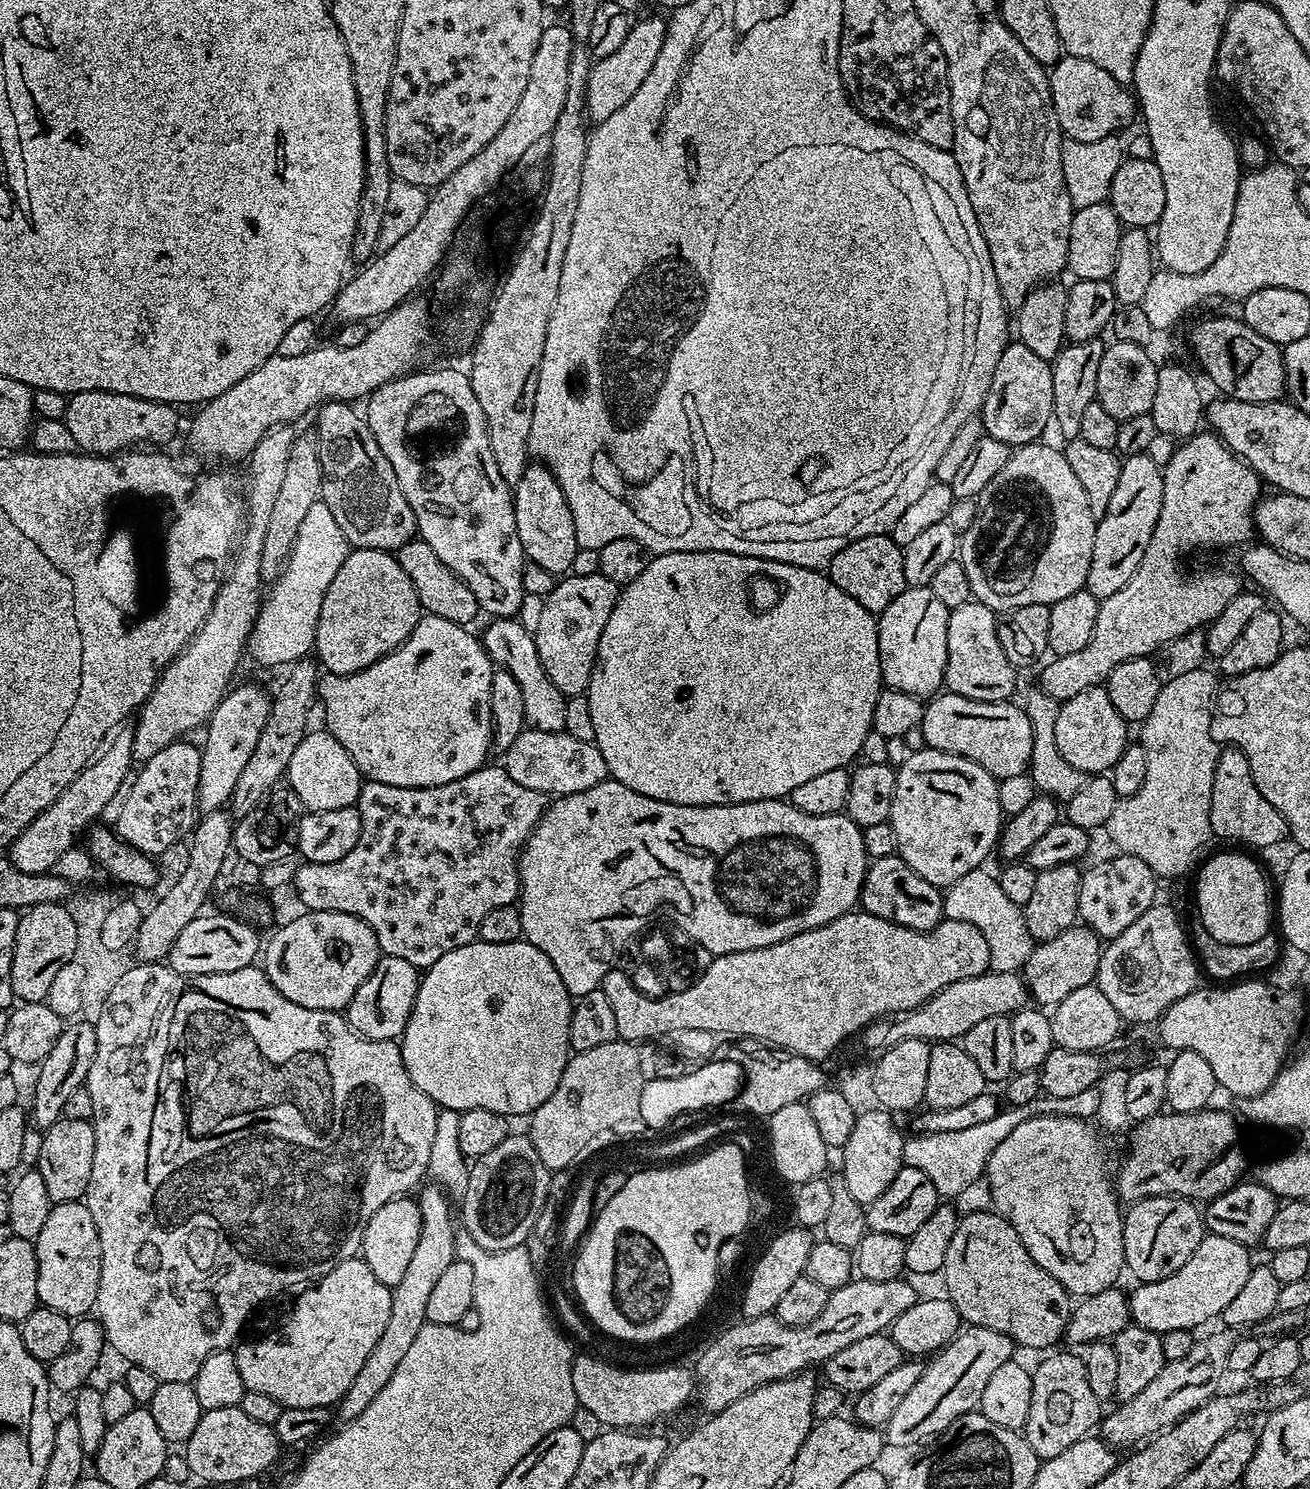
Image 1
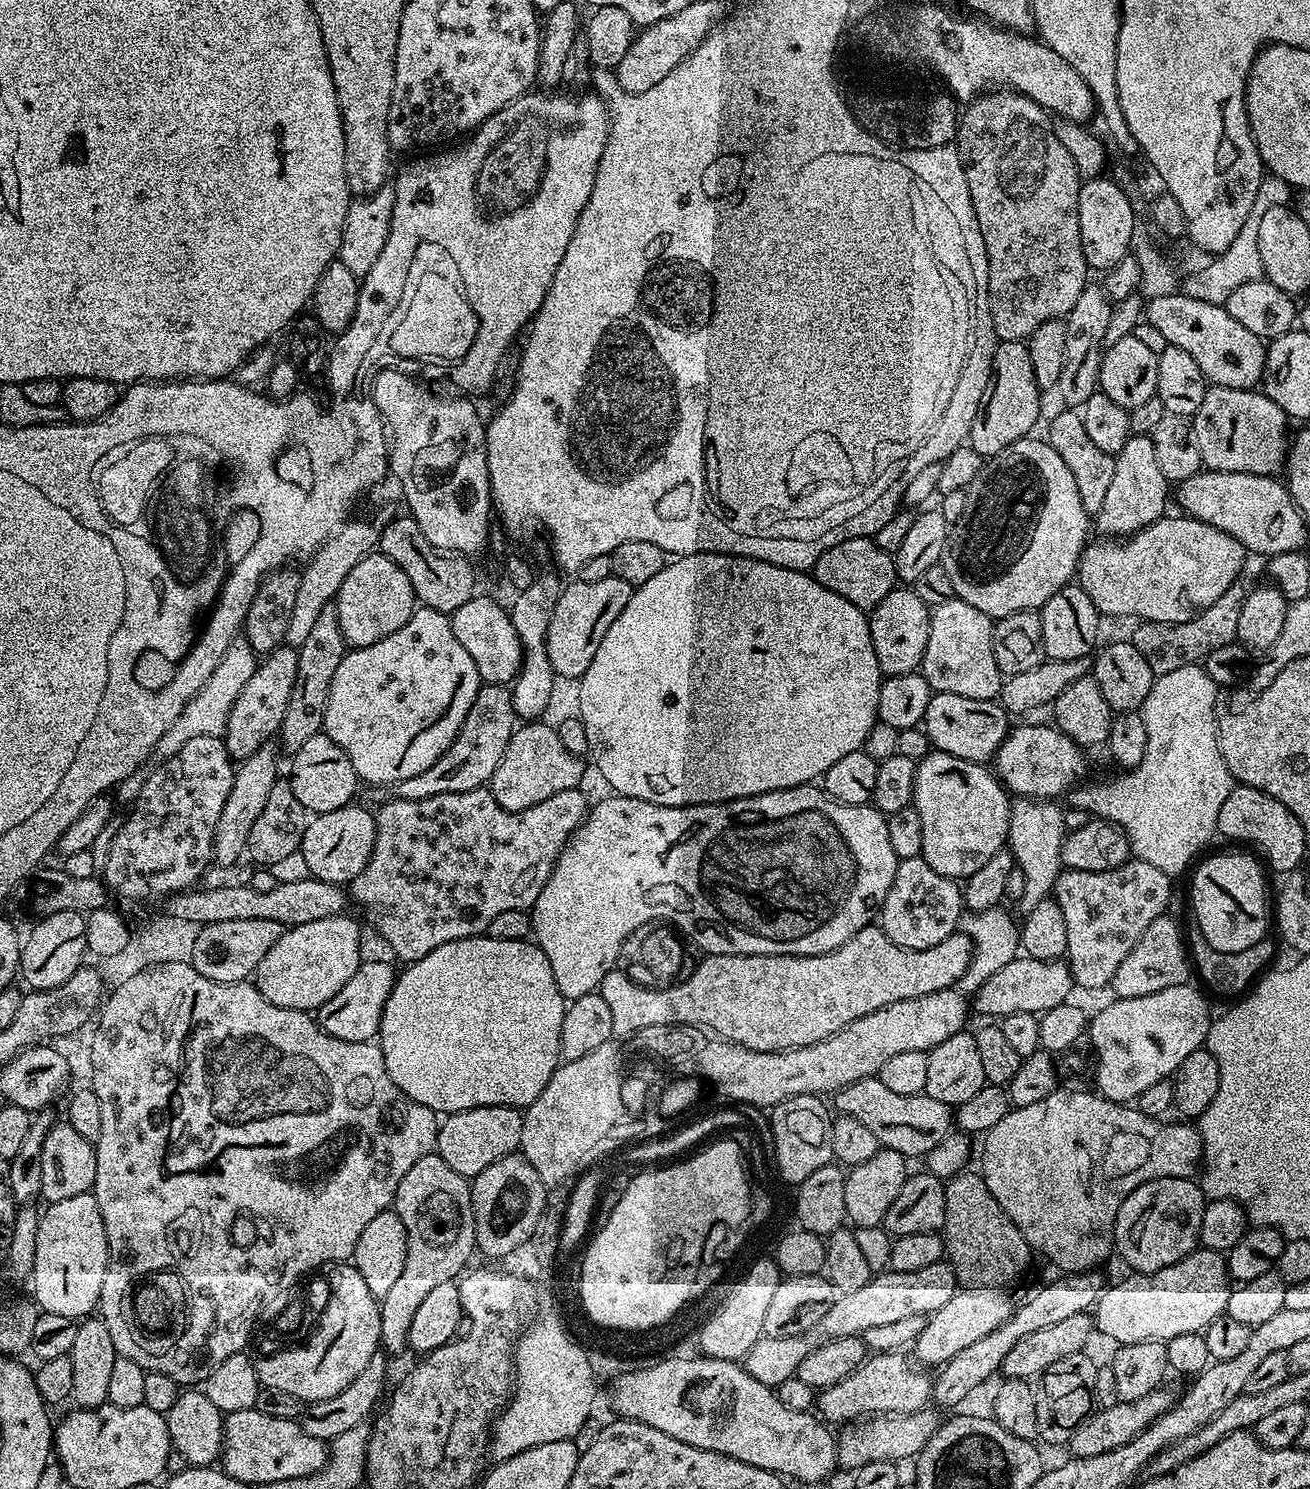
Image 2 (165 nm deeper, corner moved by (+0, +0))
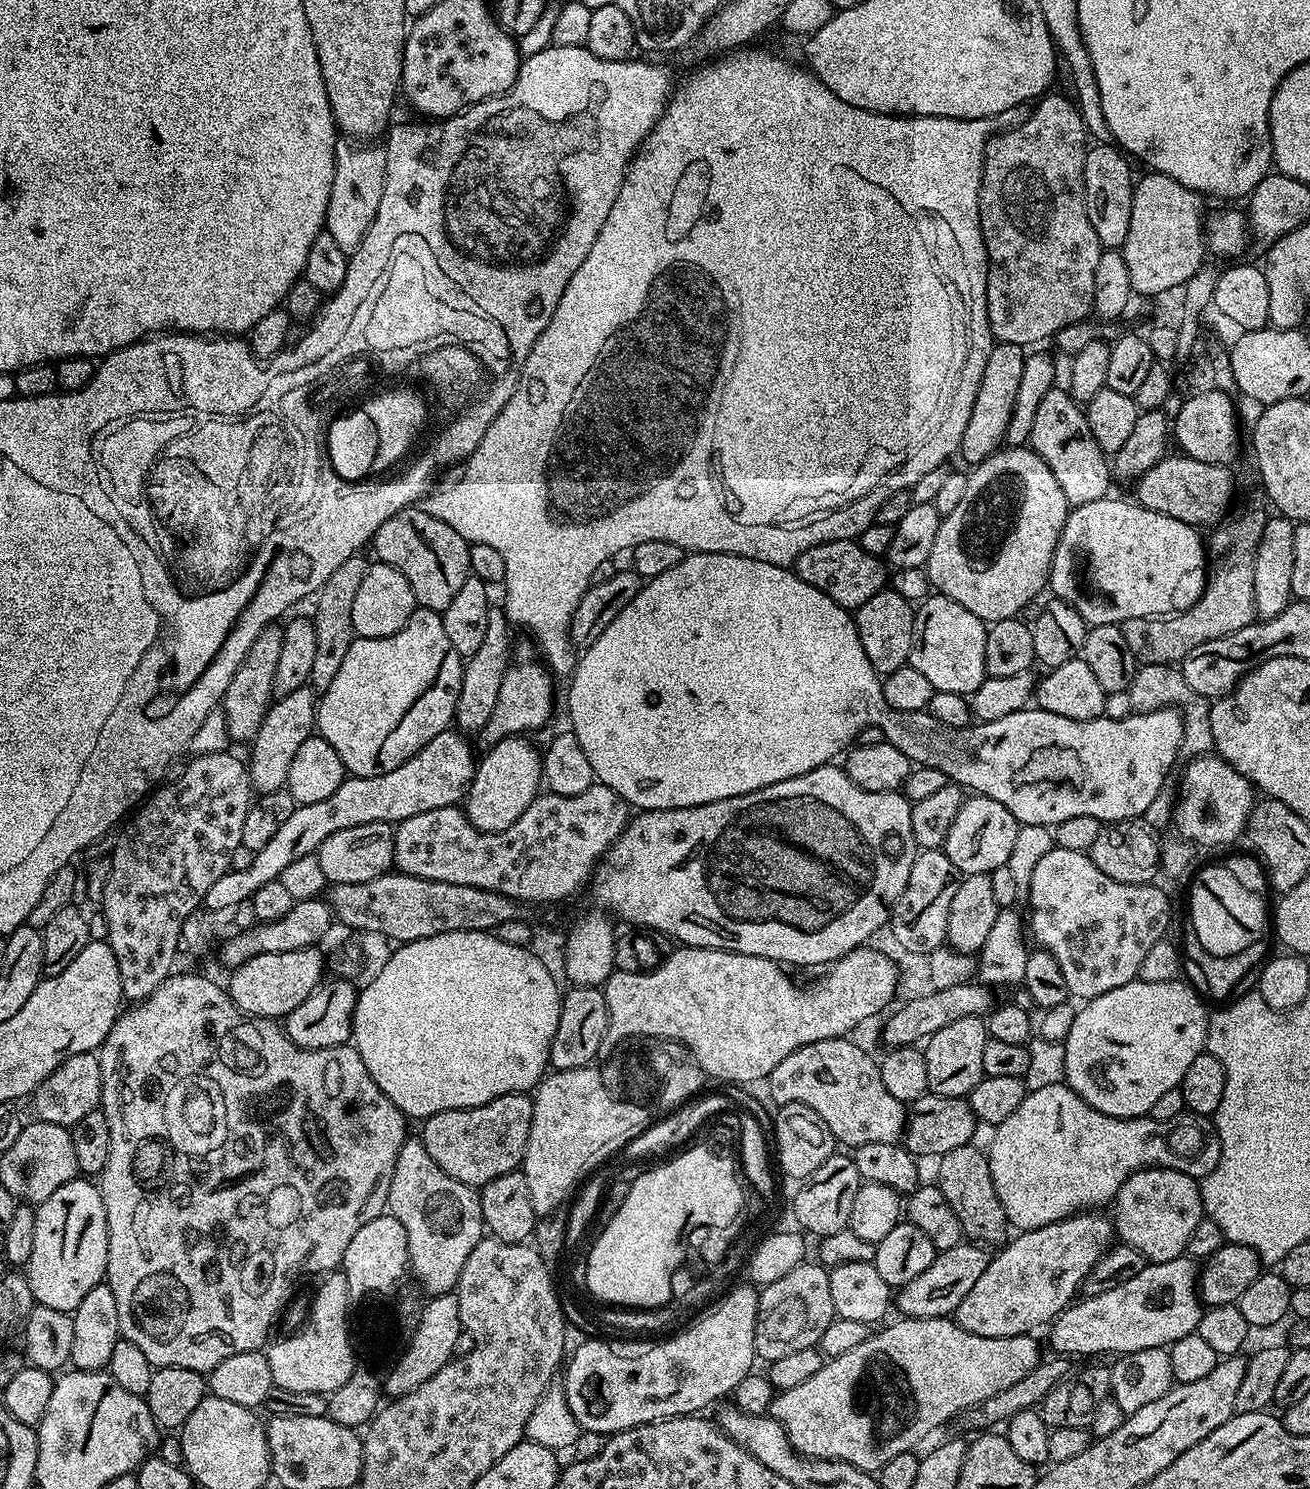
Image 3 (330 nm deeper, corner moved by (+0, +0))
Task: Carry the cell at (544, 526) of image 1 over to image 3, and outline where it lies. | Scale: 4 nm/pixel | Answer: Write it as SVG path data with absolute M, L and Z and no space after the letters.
M531 643L528 644L515 645L514 659L508 665L502 686L499 687L494 712L478 733L481 749L487 750L507 736L532 734L528 732L542 727L552 716L552 703L556 700L556 692L552 689L554 676L547 663L538 658L537 649Z

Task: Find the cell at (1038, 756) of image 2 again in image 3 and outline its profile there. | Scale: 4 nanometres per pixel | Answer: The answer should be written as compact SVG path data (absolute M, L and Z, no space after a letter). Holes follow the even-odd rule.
M694 552L685 555L684 560L678 562L678 566L647 581L634 602L623 608L618 618L614 618L614 622L610 622L610 626L606 626L606 630L598 634L598 642L583 649L570 673L571 680L572 685L568 688L568 720L572 723L569 724L570 730L582 745L596 780L610 786L610 790L617 792L620 799L636 810L693 808L718 802L722 798L745 796L771 784L798 778L810 770L833 763L837 759L836 755L839 757L857 743L860 731L878 727L887 734L887 743L898 746L898 750L902 750L902 754L906 754L906 758L910 758L913 765L942 770L942 774L946 774L951 783L960 785L961 789L994 798L994 802L1002 802L1002 806L1006 806L1006 810L1014 814L1019 825L1055 826L1054 824L1064 824L1067 820L1076 820L1079 816L1093 816L1096 820L1104 820L1100 822L1135 820L1143 817L1150 802L1154 802L1154 798L1158 798L1165 791L1164 779L1176 764L1176 752L1178 756L1184 746L1184 716L1176 708L1159 708L1153 712L1133 714L1117 720L1111 720L1105 715L1093 720L1075 720L1029 706L1014 714L1006 714L1006 718L976 722L962 728L950 728L947 724L936 724L934 728L931 715L924 712L895 712L884 697L880 673L874 670L874 666L870 666L870 658L866 658L866 650L862 650L856 621L849 609L838 606L834 598L822 594L822 590L810 586L810 582L802 582L802 578L798 578L791 567L758 562L754 558L725 552ZM932 728L936 730L936 744L928 744Z

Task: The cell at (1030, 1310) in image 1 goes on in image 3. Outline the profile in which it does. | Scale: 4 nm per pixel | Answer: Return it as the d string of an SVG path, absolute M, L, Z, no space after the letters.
M975 1143L963 1144L958 1146L958 1150L950 1150L950 1154L942 1156L938 1187L942 1194L946 1194L946 1202L950 1202L954 1214L958 1214L958 1222L962 1222L962 1230L969 1241L979 1242L984 1246L1000 1246L1009 1239L1010 1225L1006 1210L1002 1210L1002 1202L994 1190L988 1157L976 1147Z

